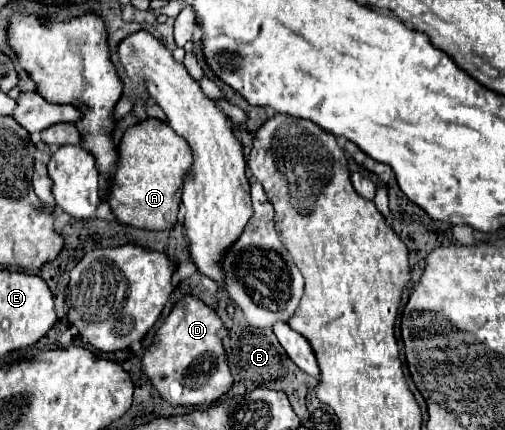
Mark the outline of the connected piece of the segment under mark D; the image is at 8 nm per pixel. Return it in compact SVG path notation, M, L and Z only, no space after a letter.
M184 296L156 330L154 342L142 356L142 370L152 386L172 406L210 406L232 386L232 374L218 330L222 320L202 300Z

